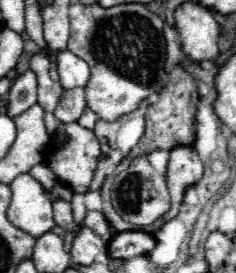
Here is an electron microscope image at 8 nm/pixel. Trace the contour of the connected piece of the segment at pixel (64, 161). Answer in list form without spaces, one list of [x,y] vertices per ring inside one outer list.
[[[73,121],[73,123],[59,123],[53,137],[57,137],[57,135],[65,135],[67,139],[63,143],[55,143],[51,147],[51,151],[45,155],[45,165],[59,177],[61,183],[71,187],[73,193],[87,193],[89,185],[95,177],[99,157],[101,157],[101,145],[99,145],[95,131],[85,129],[77,121]]]

